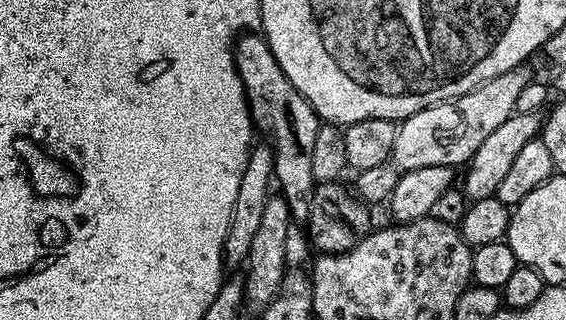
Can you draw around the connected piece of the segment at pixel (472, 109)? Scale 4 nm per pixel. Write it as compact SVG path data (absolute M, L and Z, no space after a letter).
M524 68L507 70L497 78L475 86L470 92L450 98L447 102L436 102L403 119L396 128L391 165L403 172L439 166L459 168L468 164L482 142L516 113L518 92L522 92L530 81L530 74L526 71Z

